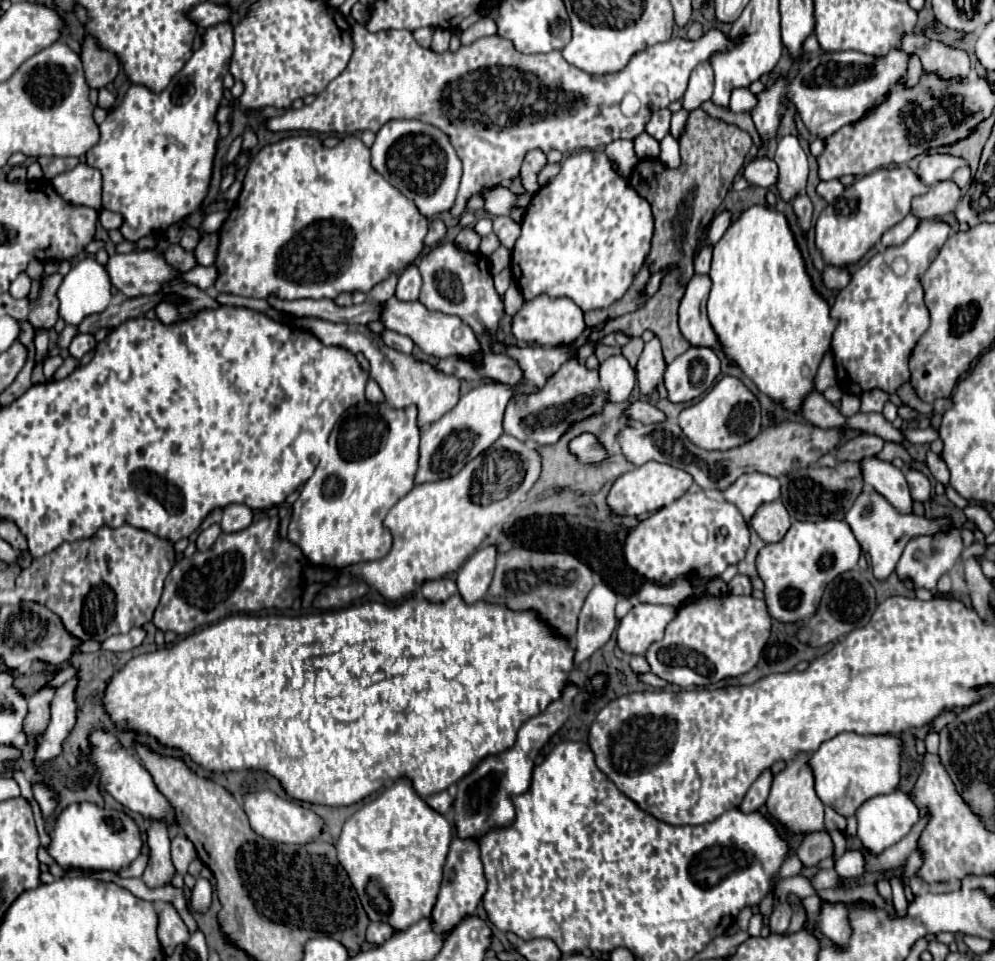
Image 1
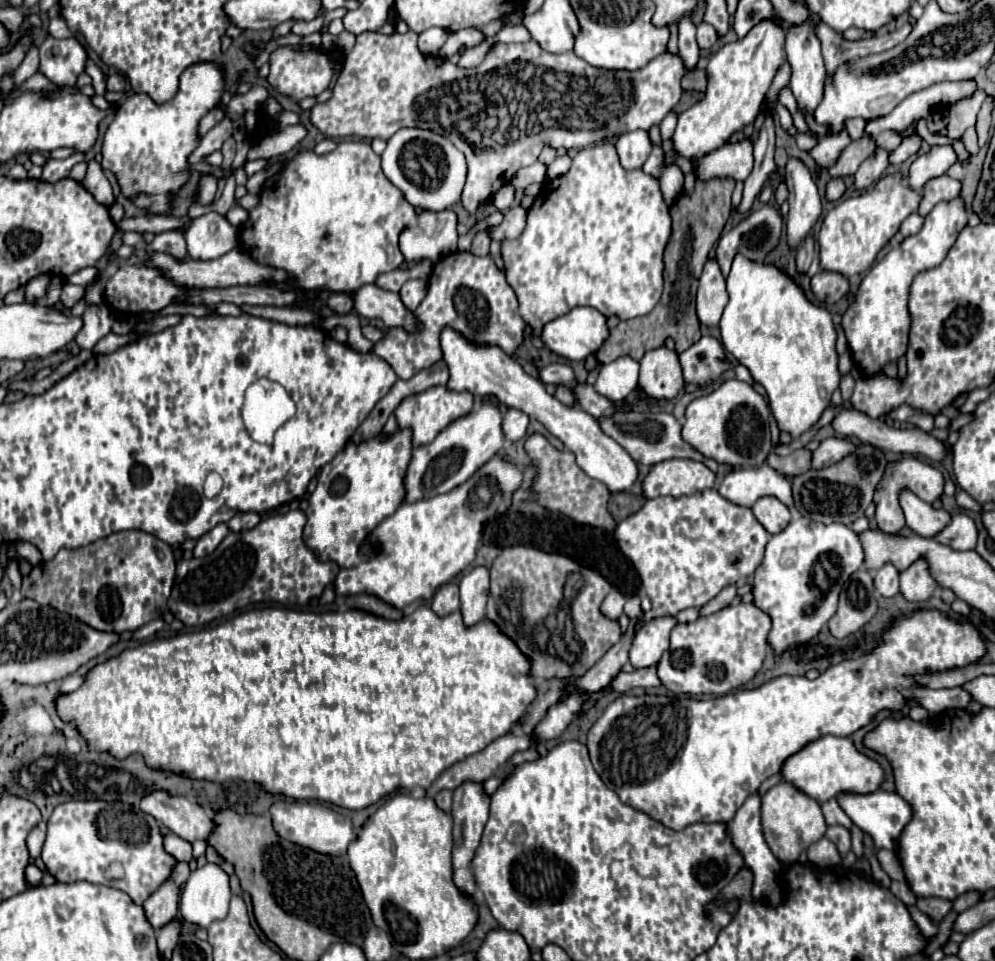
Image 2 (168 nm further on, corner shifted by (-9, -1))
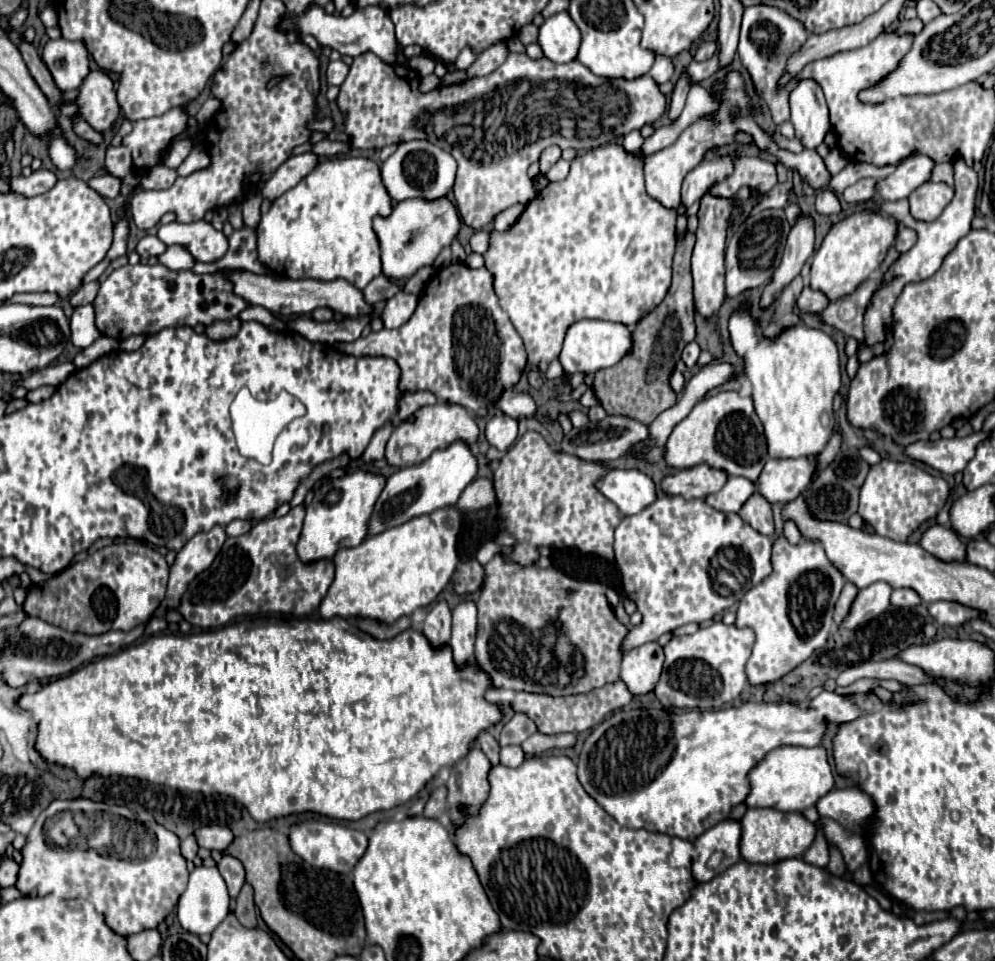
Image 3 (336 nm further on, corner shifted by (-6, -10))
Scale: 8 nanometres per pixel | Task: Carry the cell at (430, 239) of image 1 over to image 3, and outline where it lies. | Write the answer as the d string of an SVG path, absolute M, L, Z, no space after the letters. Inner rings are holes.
M447 197L425 201L425 199L409 199L415 201L407 209L403 209L403 201L393 207L393 213L387 219L375 217L373 229L379 237L381 245L381 261L383 261L383 275L393 281L403 281L415 275L421 267L431 267L441 253L443 247L451 245L455 239L461 219L457 209L449 203Z

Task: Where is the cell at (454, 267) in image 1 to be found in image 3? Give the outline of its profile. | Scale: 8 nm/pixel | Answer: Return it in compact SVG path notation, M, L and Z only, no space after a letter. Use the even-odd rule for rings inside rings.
M451 263L433 275L427 289L423 291L423 297L419 297L413 317L405 325L399 329L369 333L367 337L361 337L353 343L337 343L337 349L355 357L391 357L401 369L401 395L431 391L437 395L437 399L463 405L477 415L487 415L503 389L511 389L519 381L519 375L527 363L523 341L499 305L499 297L493 289L493 275L485 267L471 269L465 263Z

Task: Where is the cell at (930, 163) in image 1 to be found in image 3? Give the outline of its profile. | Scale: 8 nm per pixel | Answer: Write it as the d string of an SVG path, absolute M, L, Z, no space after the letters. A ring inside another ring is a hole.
M927 155L905 159L895 169L895 173L877 183L877 193L885 201L907 199L917 187L921 187L921 183L927 183L931 179L931 171L935 165L937 163L933 163L933 159L929 159Z

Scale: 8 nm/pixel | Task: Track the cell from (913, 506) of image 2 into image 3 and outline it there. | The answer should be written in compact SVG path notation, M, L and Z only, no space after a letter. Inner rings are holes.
M939 523L923 531L919 545L927 549L929 553L933 553L935 557L941 557L943 561L955 561L955 559L963 561L965 559L965 543L961 541L961 537L953 529L943 527Z

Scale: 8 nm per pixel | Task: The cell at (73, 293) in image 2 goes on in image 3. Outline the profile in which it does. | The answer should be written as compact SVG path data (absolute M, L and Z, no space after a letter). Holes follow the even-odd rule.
M97 281L87 283L87 285L81 285L81 287L69 297L71 307L79 307L79 305L89 305L89 303L93 303L93 299L97 297L97 291L99 291L99 283L97 283Z

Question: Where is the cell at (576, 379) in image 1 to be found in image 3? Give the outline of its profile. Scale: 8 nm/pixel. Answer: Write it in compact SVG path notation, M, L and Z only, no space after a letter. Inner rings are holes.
M497 413L487 421L487 429L485 429L487 441L499 451L507 451L517 439L517 427L519 423L513 417Z

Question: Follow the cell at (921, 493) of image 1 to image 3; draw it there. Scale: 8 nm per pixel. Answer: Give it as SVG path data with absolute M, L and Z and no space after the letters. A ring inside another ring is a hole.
M879 461L871 467L863 487L861 487L861 503L859 515L869 523L877 535L889 537L893 541L907 541L907 537L923 525L927 519L935 517L945 499L949 495L949 485L943 477L929 475L927 471L919 469L917 465L905 461Z

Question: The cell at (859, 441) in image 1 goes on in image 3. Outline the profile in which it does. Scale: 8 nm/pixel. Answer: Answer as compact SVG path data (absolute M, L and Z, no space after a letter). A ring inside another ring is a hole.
M769 459L757 479L759 493L769 503L789 503L809 485L817 469L817 459Z

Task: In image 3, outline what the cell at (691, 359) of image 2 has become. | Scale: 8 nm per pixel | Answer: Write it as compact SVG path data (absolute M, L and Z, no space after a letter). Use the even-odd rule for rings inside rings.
M693 341L693 343L689 343L689 345L683 349L681 359L683 359L683 363L685 363L685 365L691 369L691 367L695 367L695 365L697 365L699 353L701 353L701 349L699 349L699 345Z

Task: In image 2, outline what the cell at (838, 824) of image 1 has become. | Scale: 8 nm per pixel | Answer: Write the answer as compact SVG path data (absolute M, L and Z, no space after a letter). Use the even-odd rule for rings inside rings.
M828 826L826 830L826 838L830 838L838 852L844 856L846 852L850 852L850 832L844 826Z

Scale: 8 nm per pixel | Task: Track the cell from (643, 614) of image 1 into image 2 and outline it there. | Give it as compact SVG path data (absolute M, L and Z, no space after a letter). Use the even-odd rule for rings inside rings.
M656 618L644 624L630 648L630 662L634 668L648 668L658 664L660 656L668 650L670 630L676 626L674 618Z

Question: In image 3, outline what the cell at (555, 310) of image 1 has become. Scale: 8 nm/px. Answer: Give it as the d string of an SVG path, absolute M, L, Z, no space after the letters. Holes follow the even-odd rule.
M581 319L567 329L563 349L559 353L559 361L565 373L579 373L579 371L599 371L619 363L619 359L631 351L631 335L629 329L621 323L611 321L595 321L595 319Z

